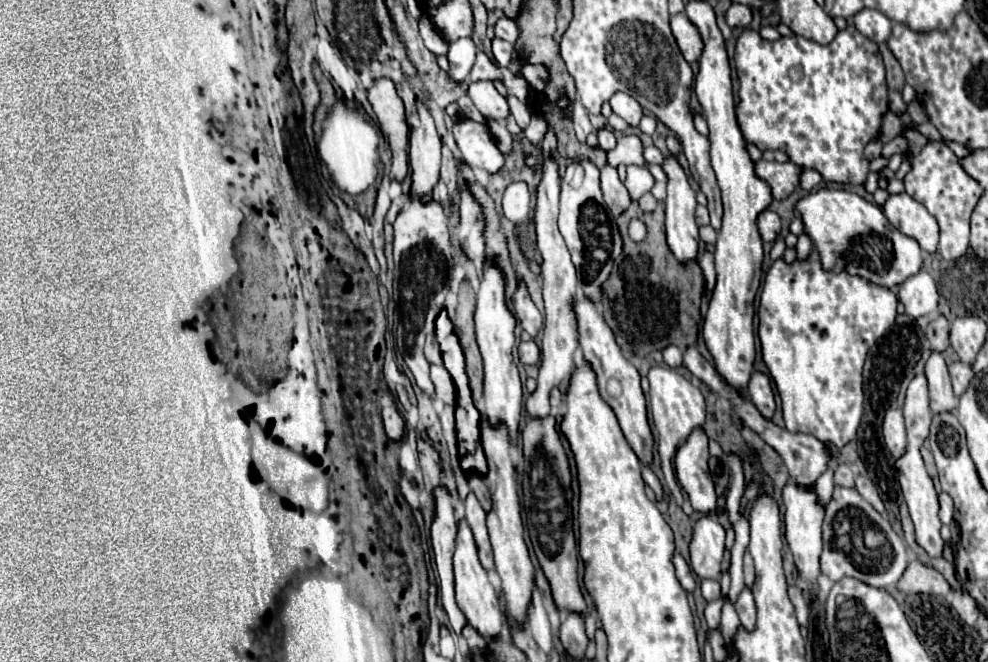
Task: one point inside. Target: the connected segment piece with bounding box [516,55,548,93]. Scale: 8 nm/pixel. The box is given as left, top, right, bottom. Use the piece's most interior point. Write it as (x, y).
(536, 75)

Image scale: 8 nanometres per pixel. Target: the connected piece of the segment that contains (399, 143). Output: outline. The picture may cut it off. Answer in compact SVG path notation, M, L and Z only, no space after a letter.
M378 79L368 91L368 101L378 117L382 133L388 137L392 151L390 179L404 181L408 171L408 123L404 117L402 99L396 95L390 79Z

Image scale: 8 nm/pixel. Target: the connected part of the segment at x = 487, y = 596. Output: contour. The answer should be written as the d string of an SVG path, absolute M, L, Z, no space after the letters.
M462 519L458 523L458 535L456 535L456 549L452 555L452 565L454 565L454 587L456 587L456 603L460 607L460 611L466 615L468 623L486 639L496 637L502 633L502 613L500 613L500 599L498 593L494 591L492 583L486 577L486 569L482 567L482 563L478 561L478 549L472 537L472 531L468 527L468 523Z

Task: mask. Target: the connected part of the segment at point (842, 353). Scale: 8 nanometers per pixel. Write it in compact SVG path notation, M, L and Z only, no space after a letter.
M810 255L808 261L794 261L786 265L778 259L764 279L760 297L760 343L764 363L778 387L782 399L782 411L786 429L790 433L834 433L834 444L838 447L838 433L856 431L864 415L864 391L862 391L862 367L868 349L878 337L882 337L896 319L898 299L886 287L870 287L864 279L852 275L830 275L818 267L818 255Z

